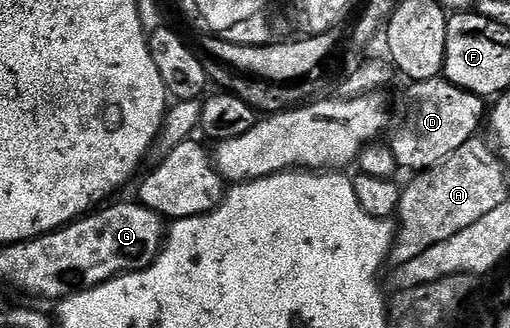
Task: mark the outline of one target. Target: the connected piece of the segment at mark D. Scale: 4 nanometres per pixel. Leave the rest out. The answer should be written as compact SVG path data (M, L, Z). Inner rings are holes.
M444 78L420 80L411 83L409 87L406 105L402 108L402 121L398 128L391 127L388 132L388 143L396 154L399 169L425 170L436 166L444 158L460 150L464 142L479 135L478 119L481 116L483 119L484 116L483 97L457 88Z

